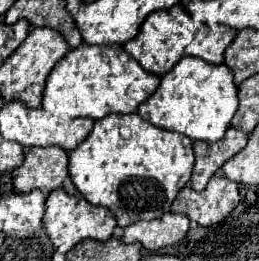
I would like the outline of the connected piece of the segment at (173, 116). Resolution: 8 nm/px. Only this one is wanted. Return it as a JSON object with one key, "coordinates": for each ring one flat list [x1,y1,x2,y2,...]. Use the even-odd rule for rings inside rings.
{"coordinates":[[182,57,176,67,162,77,160,87,156,89,154,95,150,95,144,103,138,107,138,115,146,121,150,121,156,127,162,127,166,131,176,131,192,141,218,141,224,137,226,129,230,127,230,121,238,109,238,91,232,81,232,71,222,63,222,65,210,65,202,59,196,57]]}

